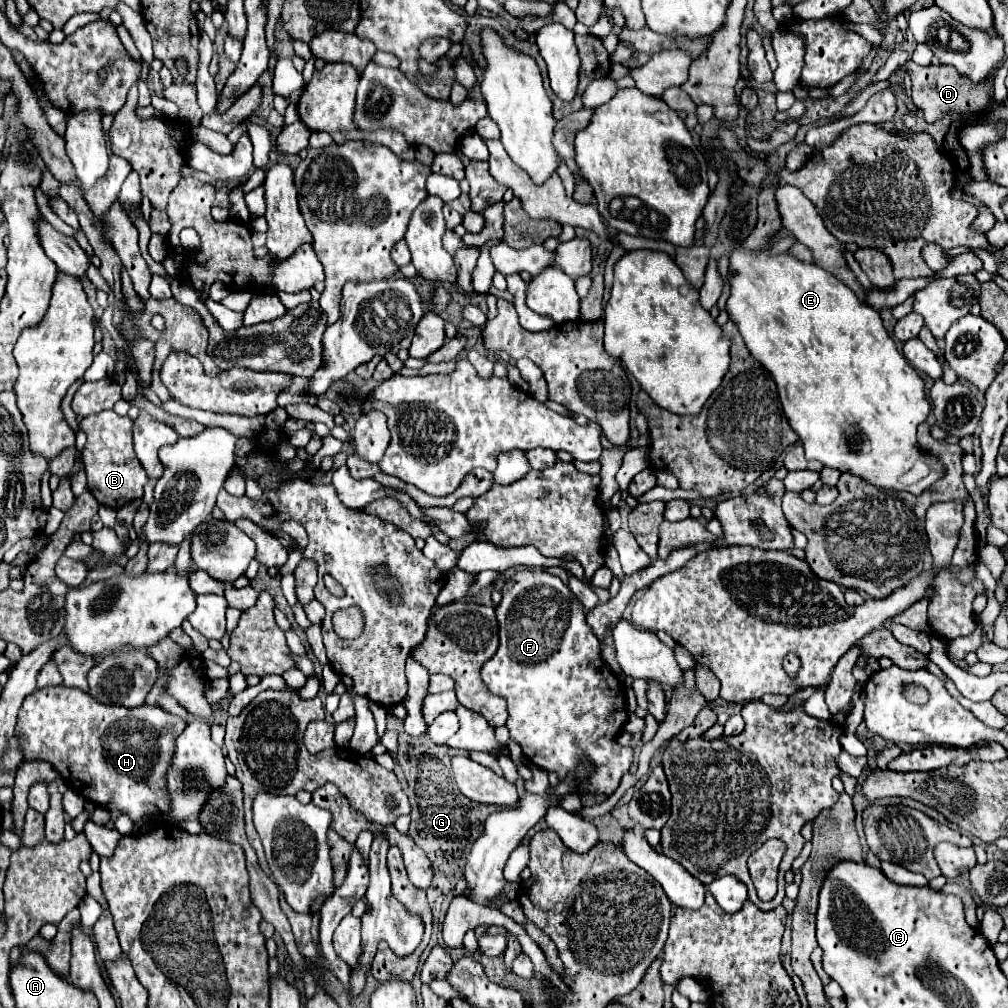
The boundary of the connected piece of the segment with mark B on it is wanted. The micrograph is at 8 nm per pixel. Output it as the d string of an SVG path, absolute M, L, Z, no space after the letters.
M102 411L98 415L84 417L80 421L80 427L84 429L88 437L82 455L84 455L84 465L86 465L88 489L96 497L96 501L104 507L120 509L128 505L130 501L142 497L148 477L138 459L134 457L134 449L132 449L134 421L114 411Z

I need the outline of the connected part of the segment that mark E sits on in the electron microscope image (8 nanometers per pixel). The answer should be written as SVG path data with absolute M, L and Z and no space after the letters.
M736 205L730 217L732 221L726 233L734 243L728 267L730 297L726 301L726 311L744 337L750 355L778 385L784 415L800 437L806 457L842 473L860 475L878 487L920 495L944 473L942 463L916 441L916 429L928 417L930 403L924 395L924 381L898 353L882 325L880 313L864 301L858 301L854 291L832 273L808 265L788 251L772 255L772 241L760 251L744 249L738 243L738 235L748 225L748 205Z

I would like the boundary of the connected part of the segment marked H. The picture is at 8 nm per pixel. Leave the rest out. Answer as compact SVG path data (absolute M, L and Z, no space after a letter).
M64 685L36 689L22 703L16 723L16 735L22 743L26 761L48 761L64 779L64 783L80 797L96 807L108 811L120 811L132 821L142 817L168 815L172 809L172 797L166 787L166 775L172 765L176 737L184 731L186 723L160 707L134 707L126 709L120 705L96 703L86 691L68 689Z

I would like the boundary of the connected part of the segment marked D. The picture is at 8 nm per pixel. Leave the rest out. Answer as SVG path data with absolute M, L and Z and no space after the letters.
M910 61L904 69L912 77L912 101L914 101L916 109L918 109L918 113L928 123L940 121L940 119L950 117L950 115L970 117L974 113L980 113L990 103L990 89L992 89L996 71L990 77L986 77L984 81L974 83L974 81L970 81L970 77L964 77L954 67L946 67L946 65L920 67L920 65Z

